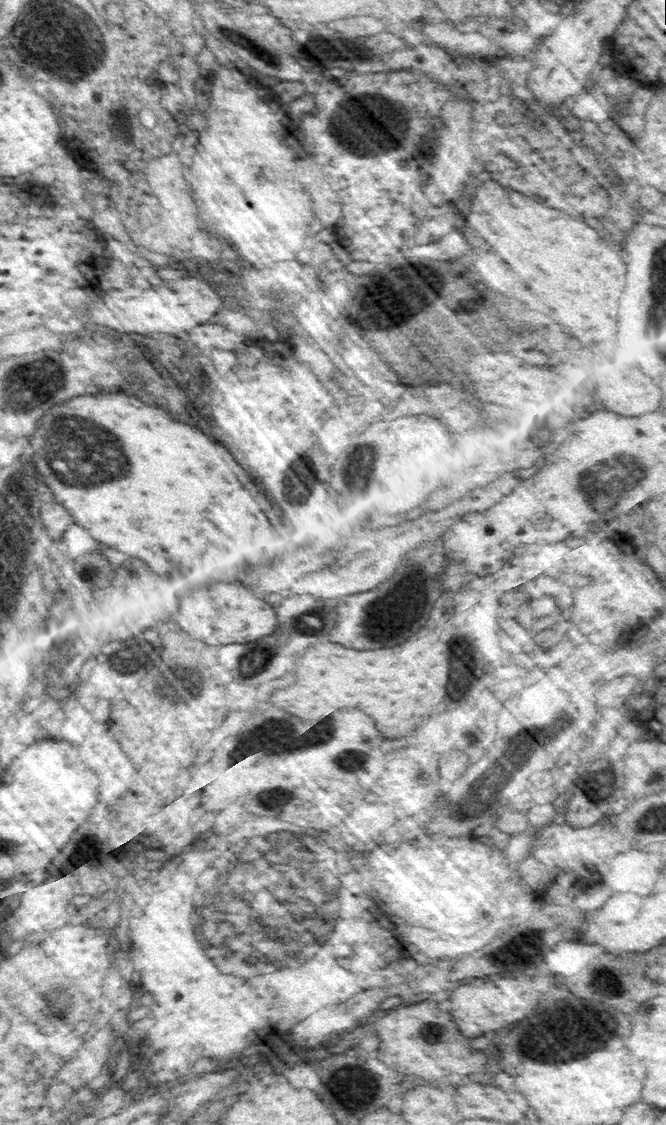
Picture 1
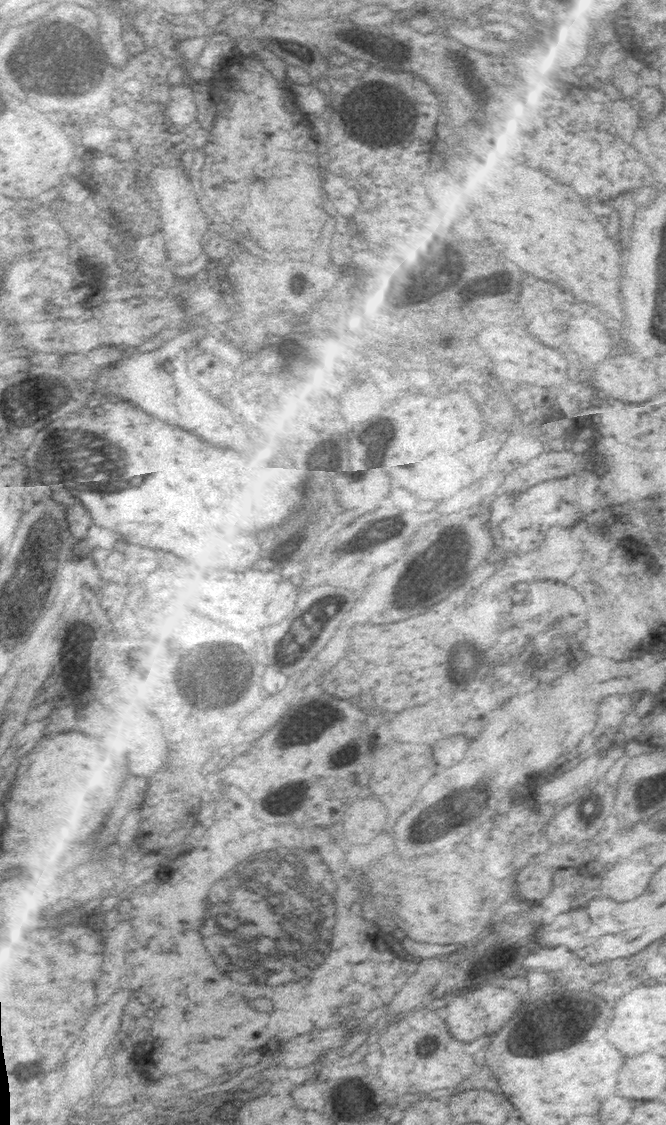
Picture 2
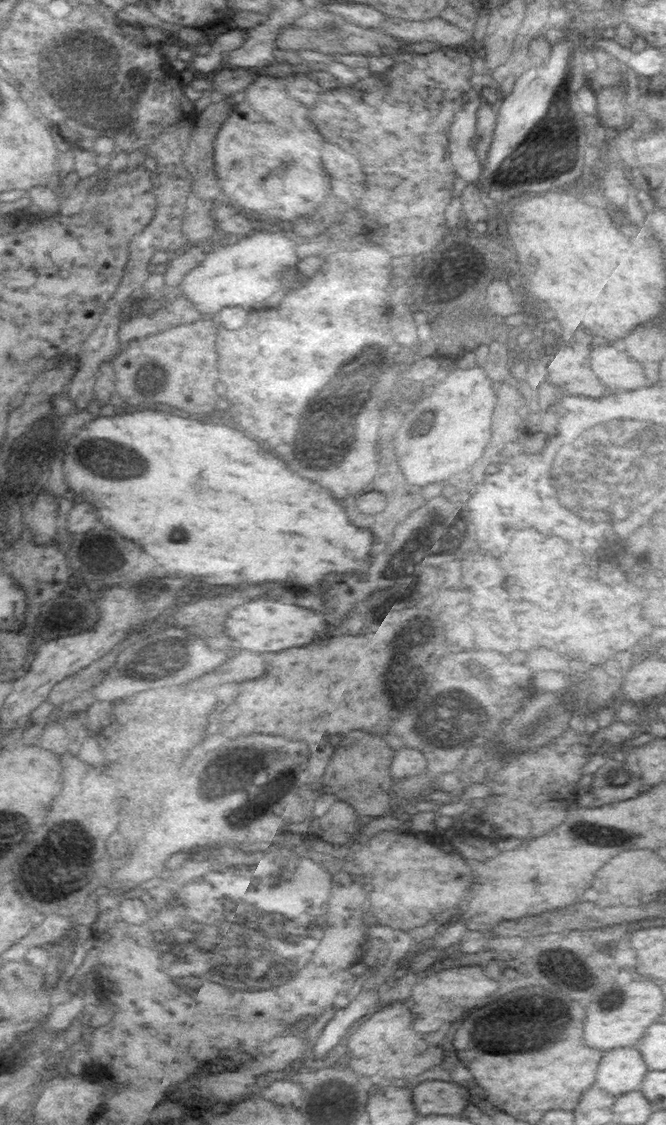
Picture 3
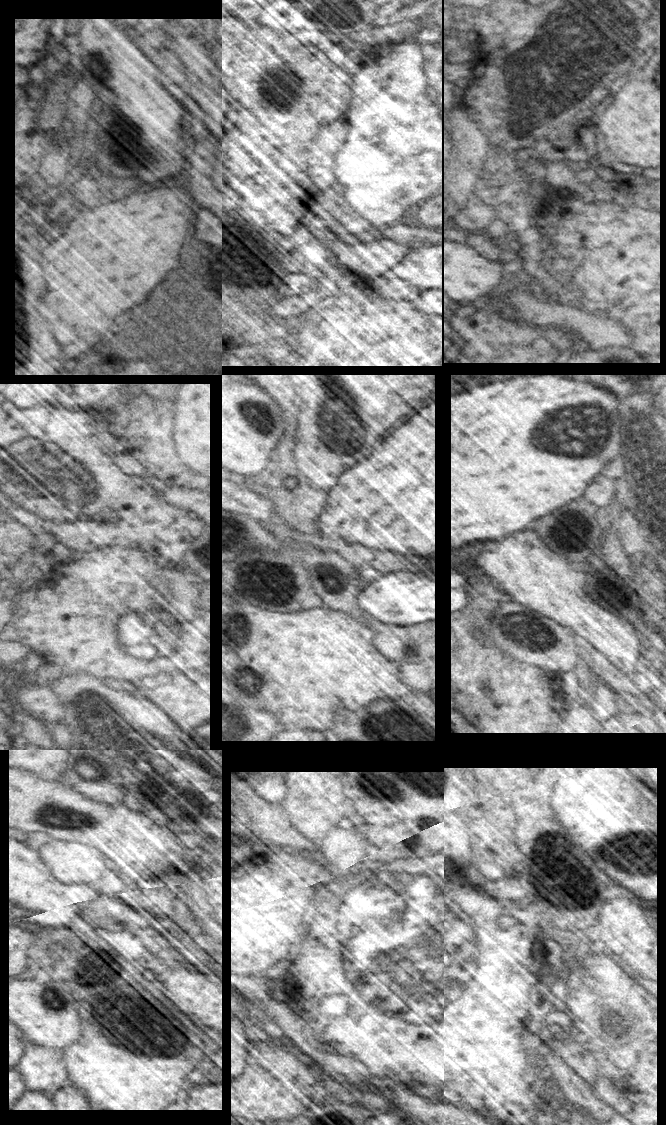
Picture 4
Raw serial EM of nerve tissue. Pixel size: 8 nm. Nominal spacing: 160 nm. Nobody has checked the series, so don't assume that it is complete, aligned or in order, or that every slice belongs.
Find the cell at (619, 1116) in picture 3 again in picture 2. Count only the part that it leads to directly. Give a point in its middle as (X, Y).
(651, 1117)

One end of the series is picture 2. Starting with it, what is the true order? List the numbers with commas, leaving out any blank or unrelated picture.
2, 1, 4, 3

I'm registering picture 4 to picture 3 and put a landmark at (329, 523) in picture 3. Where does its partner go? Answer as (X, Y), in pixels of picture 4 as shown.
(331, 497)

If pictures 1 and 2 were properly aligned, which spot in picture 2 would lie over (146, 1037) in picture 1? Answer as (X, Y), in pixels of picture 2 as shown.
(144, 1040)

